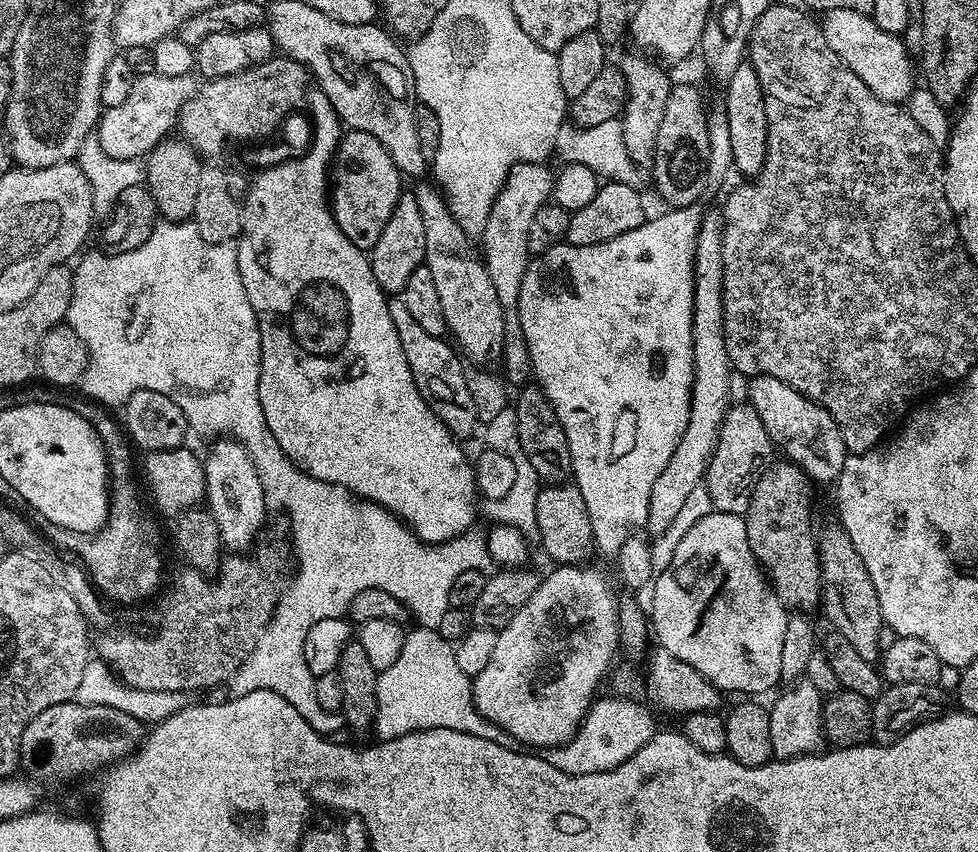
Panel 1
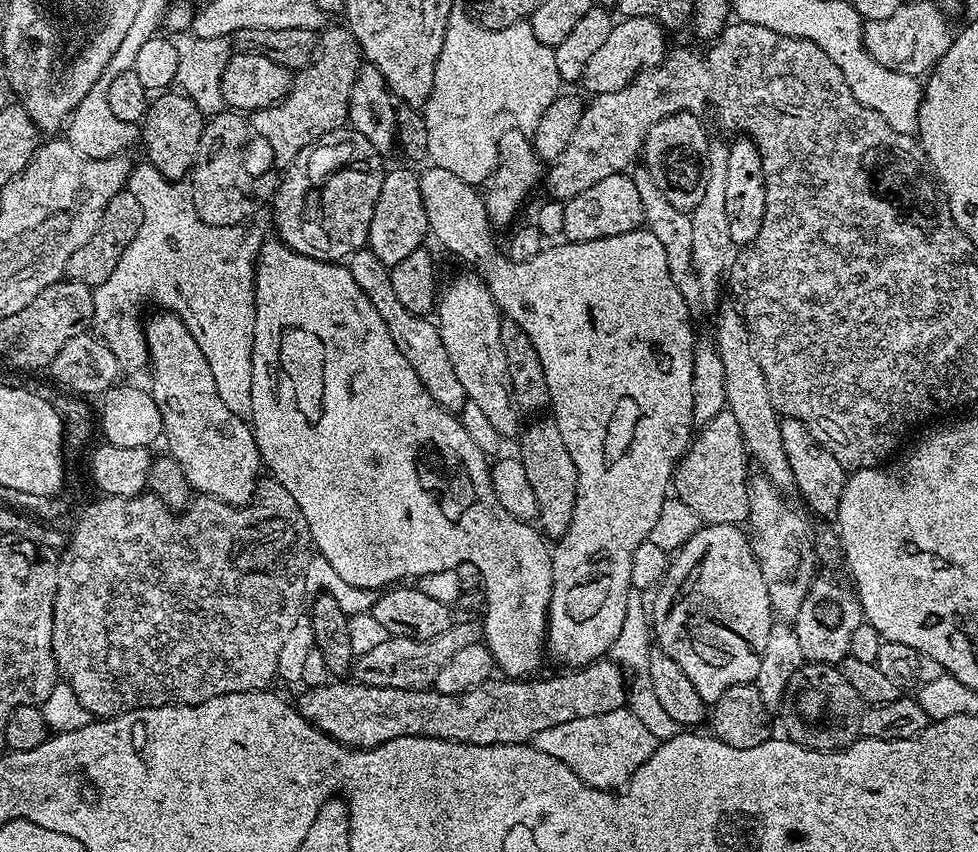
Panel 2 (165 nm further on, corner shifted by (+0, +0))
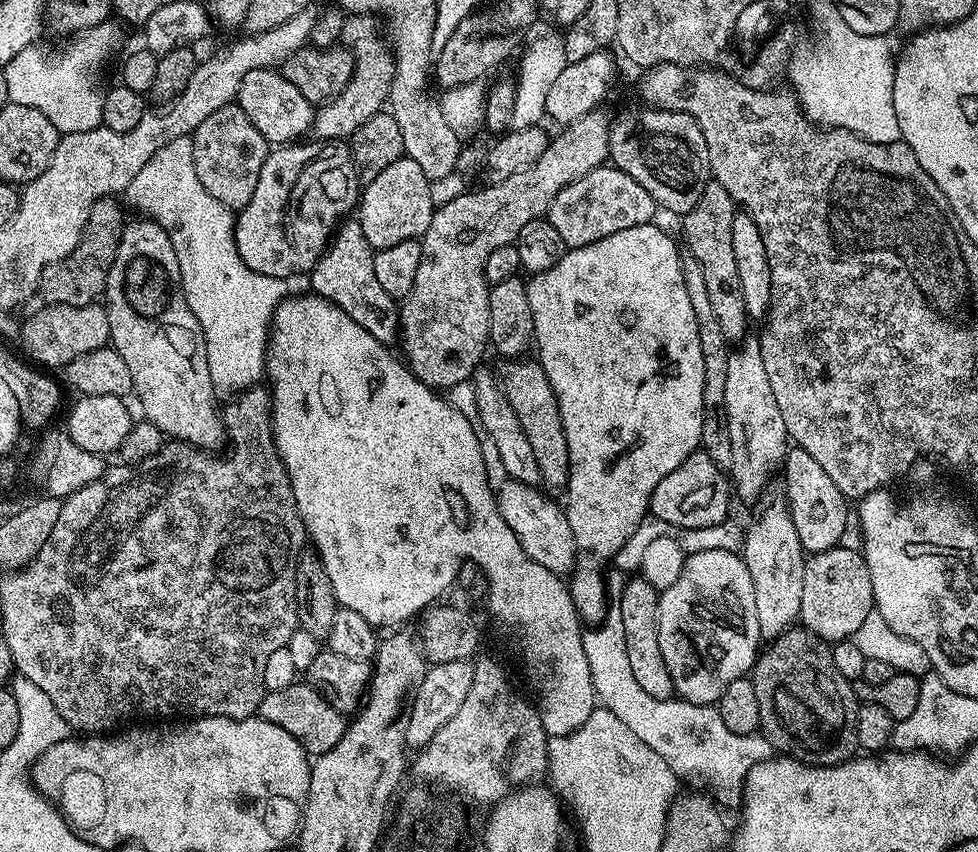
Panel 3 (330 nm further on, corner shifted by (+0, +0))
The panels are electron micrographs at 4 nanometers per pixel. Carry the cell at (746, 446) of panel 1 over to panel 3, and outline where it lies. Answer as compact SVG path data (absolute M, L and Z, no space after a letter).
M697 450L686 458L686 462L682 462L682 466L678 466L678 470L670 470L670 474L666 474L666 478L654 486L650 512L655 519L666 522L672 530L701 528L729 519L728 507L732 500L734 488L725 469L717 466L703 450Z

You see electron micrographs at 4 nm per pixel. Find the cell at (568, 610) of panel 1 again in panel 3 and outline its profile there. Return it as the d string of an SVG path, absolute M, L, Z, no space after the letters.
M659 223L630 226L630 230L618 230L618 234L610 234L610 238L598 238L598 242L590 242L590 246L569 248L554 266L545 272L537 272L527 281L530 298L530 314L534 318L534 352L542 370L546 370L546 378L550 378L550 386L556 395L558 410L562 418L562 430L566 434L566 450L568 451L568 487L566 511L570 530L574 534L574 542L582 553L578 567L570 576L572 601L581 621L595 626L604 619L609 606L606 576L600 567L604 560L611 561L622 550L626 538L638 530L638 526L649 515L654 486L670 474L670 470L678 470L690 454L700 448L702 438L702 346L698 342L698 318L694 318L694 306L686 294L684 271L680 261L682 252L676 244L658 226Z

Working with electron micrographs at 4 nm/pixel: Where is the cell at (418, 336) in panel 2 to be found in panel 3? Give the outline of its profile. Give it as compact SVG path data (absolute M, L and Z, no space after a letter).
M345 219L336 229L332 243L324 249L320 260L312 267L311 291L350 314L350 318L354 318L358 326L374 334L378 342L391 345L397 339L400 330L400 313L397 301L390 294L386 294L386 290L382 290L374 274L373 251L370 242L366 242L366 234L362 234L359 219Z

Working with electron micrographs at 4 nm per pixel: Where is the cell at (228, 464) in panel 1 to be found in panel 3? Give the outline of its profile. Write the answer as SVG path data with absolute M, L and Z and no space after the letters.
M147 218L136 219L140 220L129 219L125 223L102 297L102 303L108 310L111 347L116 349L122 362L126 362L126 367L130 369L132 392L140 399L145 421L156 426L165 437L187 440L189 444L205 450L219 449L219 444L225 443L226 433L218 404L216 408L218 389L210 378L202 326L186 302L178 254L174 254L174 246L162 226Z

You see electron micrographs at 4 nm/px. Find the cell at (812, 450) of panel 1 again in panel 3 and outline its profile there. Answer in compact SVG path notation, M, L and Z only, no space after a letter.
M795 446L789 447L788 455L784 458L782 473L784 472L783 495L788 502L788 513L792 516L794 530L798 530L798 542L802 542L805 553L825 552L837 547L842 538L842 529L846 527L846 514L850 511L850 504L834 486L834 481L826 475L826 470L806 454L806 450Z

